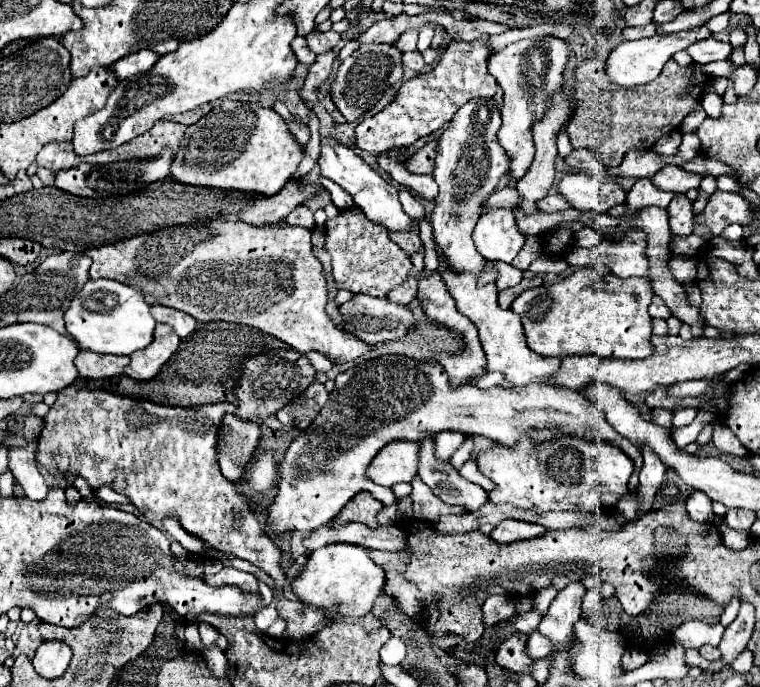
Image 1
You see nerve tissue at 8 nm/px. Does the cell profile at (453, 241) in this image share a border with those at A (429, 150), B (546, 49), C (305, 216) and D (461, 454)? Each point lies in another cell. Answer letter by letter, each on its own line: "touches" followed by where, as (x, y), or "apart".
A: touches (436, 156)
B: touches (500, 144)
C: apart
D: apart

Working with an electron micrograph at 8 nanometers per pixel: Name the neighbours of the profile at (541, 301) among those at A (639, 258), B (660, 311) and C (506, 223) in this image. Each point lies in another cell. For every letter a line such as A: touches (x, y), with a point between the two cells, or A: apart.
A: touches (612, 272)
B: touches (648, 308)
C: apart

